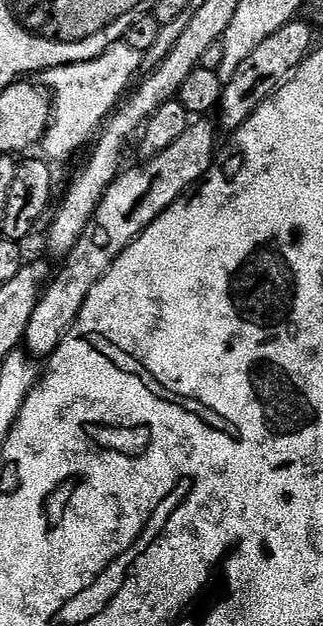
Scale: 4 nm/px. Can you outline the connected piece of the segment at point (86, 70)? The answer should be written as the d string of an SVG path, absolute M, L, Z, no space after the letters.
M123 42L113 43L104 53L100 53L100 57L92 61L50 67L41 72L41 86L52 100L50 126L42 134L40 144L41 154L47 160L66 159L69 155L76 154L78 146L86 138L91 138L127 94L128 88L135 82L134 74L143 70L142 56L142 53L136 52Z

